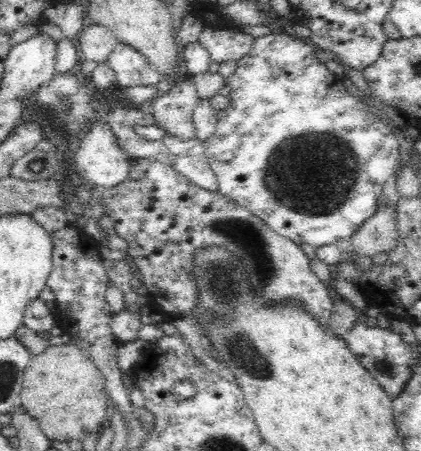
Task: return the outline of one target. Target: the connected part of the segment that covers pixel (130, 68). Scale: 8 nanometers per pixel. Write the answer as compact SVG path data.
M117 40L107 62L115 71L115 82L120 86L156 86L161 81L160 72L156 72L156 68L134 47L120 40Z

